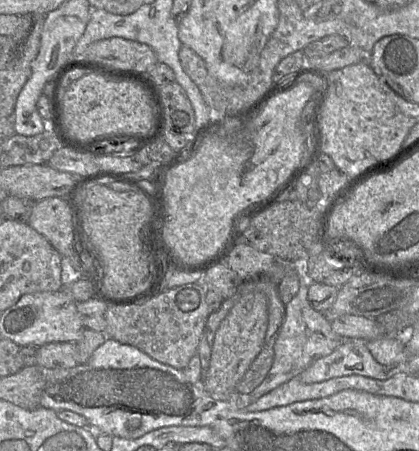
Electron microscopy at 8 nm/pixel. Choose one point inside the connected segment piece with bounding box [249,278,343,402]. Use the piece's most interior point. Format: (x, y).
(306, 335)

